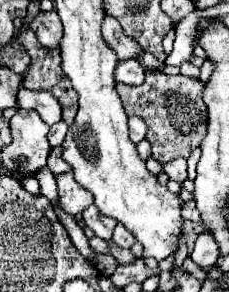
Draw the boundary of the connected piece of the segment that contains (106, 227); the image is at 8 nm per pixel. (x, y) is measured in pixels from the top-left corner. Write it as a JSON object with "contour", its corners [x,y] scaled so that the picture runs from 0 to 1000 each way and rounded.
{"contour":[[[397,702],[362,723],[362,757],[371,757],[371,777],[389,777],[441,818],[485,818],[493,777],[511,771],[502,750],[485,750],[467,736],[441,736],[415,702]]]}

